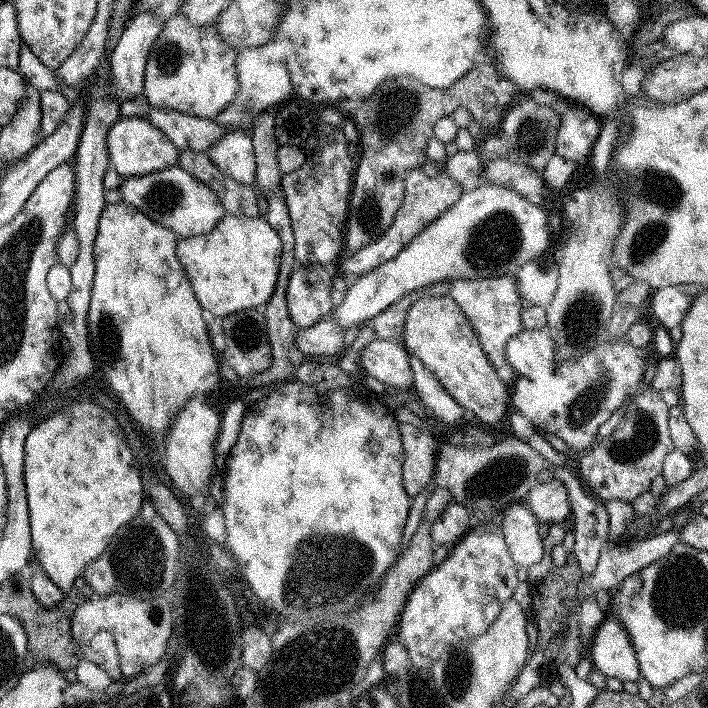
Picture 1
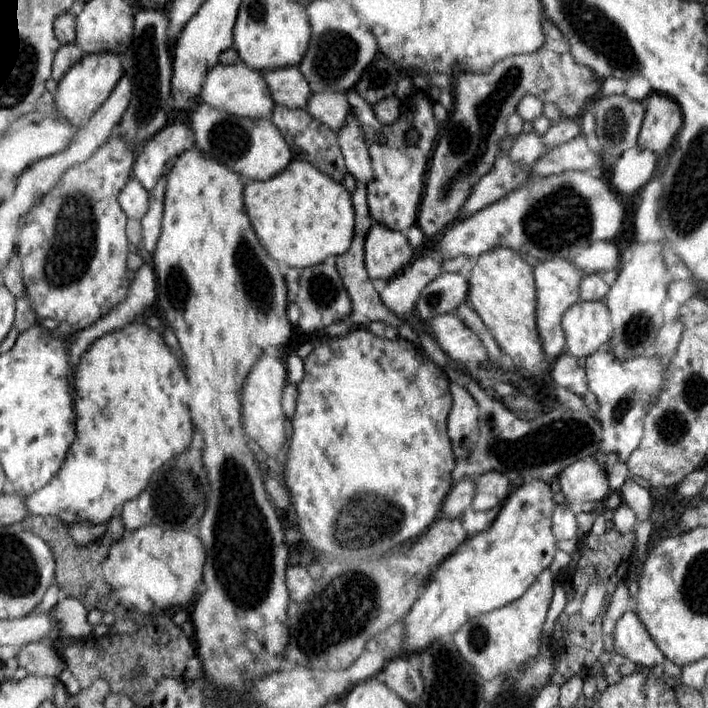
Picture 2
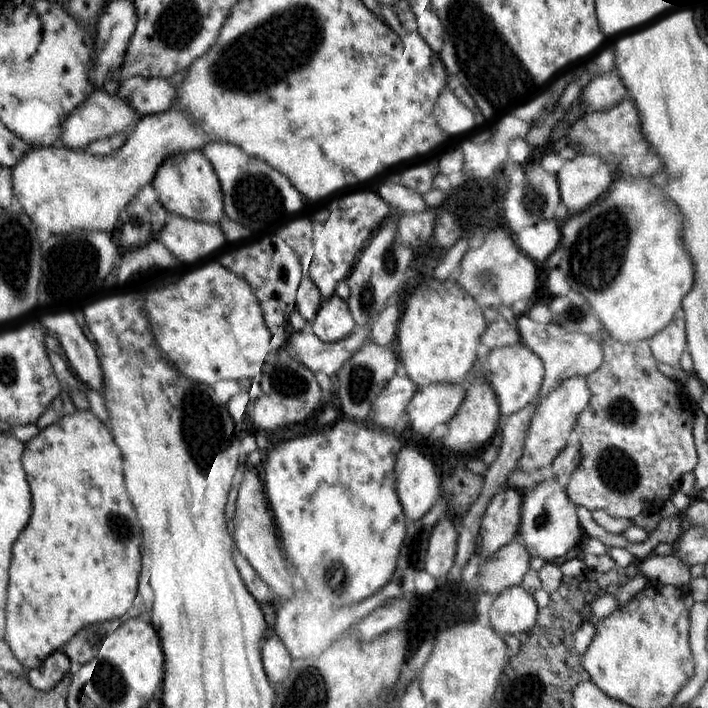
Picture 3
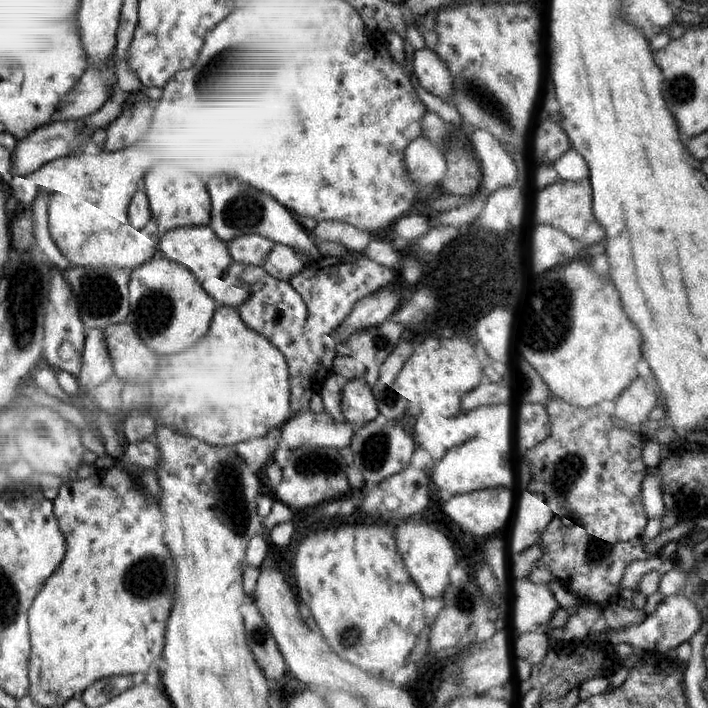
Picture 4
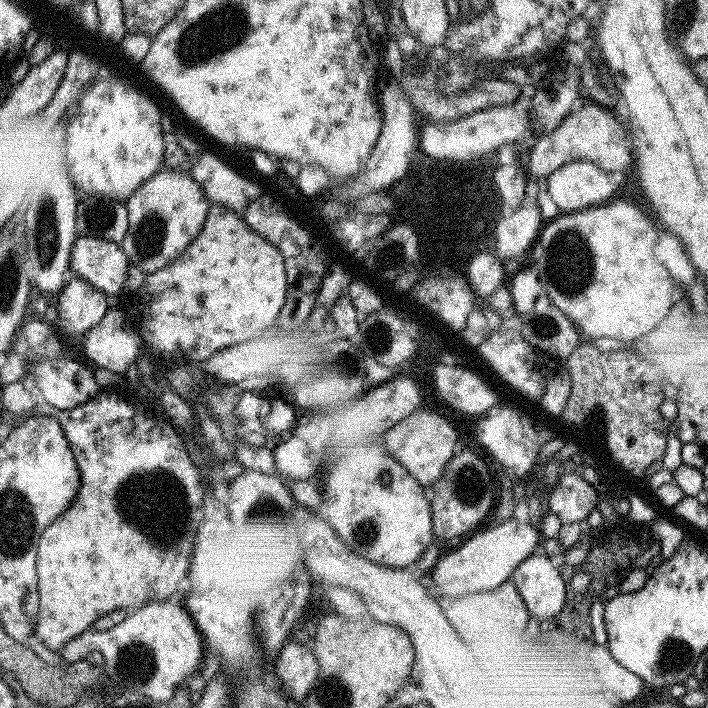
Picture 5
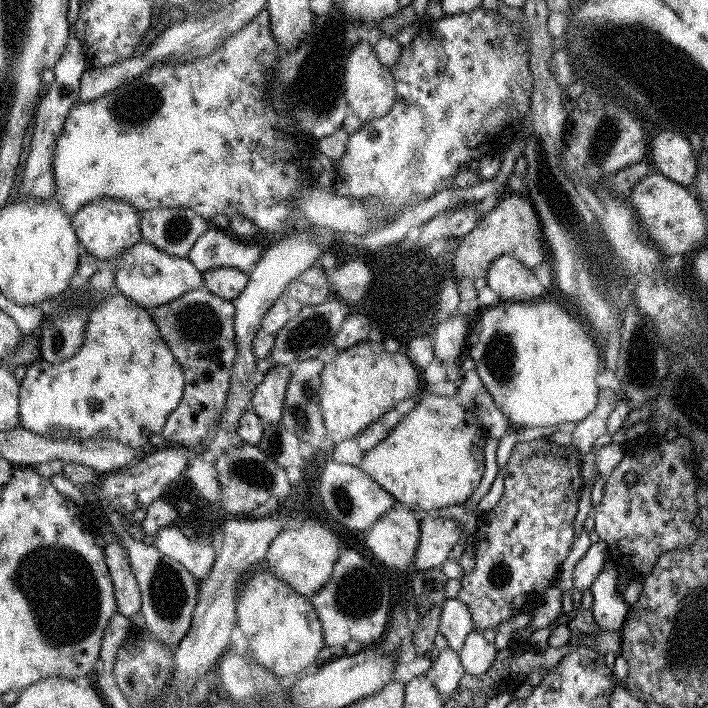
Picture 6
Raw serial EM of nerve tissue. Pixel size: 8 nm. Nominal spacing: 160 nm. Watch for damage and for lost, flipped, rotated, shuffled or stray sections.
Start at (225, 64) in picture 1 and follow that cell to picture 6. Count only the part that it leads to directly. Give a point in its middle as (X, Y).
(107, 228)

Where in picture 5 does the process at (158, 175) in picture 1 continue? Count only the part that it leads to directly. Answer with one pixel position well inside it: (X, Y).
(166, 216)

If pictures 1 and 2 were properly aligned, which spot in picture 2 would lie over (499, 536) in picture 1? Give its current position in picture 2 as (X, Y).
(546, 503)

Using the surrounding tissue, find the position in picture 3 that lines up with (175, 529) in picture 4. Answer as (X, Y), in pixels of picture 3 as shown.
(145, 485)

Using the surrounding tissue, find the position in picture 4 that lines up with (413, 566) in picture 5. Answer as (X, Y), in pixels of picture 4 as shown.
(397, 677)

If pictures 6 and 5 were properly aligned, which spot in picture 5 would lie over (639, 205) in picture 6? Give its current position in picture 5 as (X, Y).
(703, 112)

